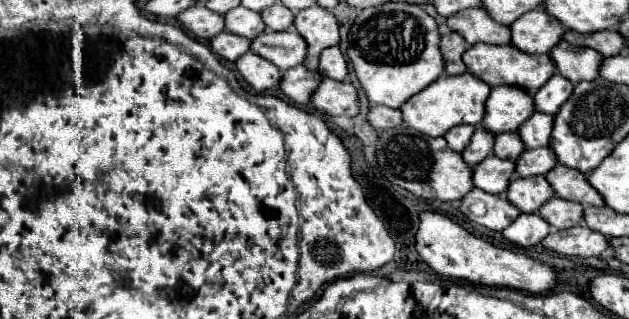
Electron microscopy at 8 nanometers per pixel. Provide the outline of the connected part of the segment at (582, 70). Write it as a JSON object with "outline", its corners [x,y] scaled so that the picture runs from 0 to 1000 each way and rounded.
{"outline":[[[889,132],[876,157],[876,182],[886,207],[886,226],[898,245],[905,245],[911,263],[924,251],[943,251],[952,245],[949,219],[955,219],[955,169],[949,157],[930,157],[921,144],[911,144],[905,132]]]}

